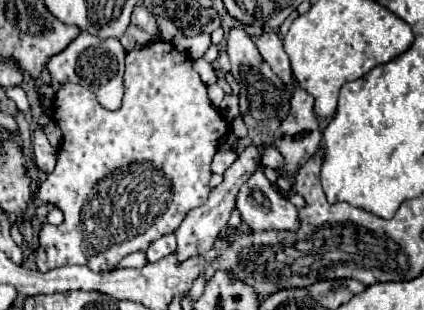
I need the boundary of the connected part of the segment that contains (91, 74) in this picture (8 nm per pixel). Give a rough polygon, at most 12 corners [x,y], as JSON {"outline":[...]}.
{"outline":[[80,32],[46,68],[106,110],[124,98],[126,50]]}

